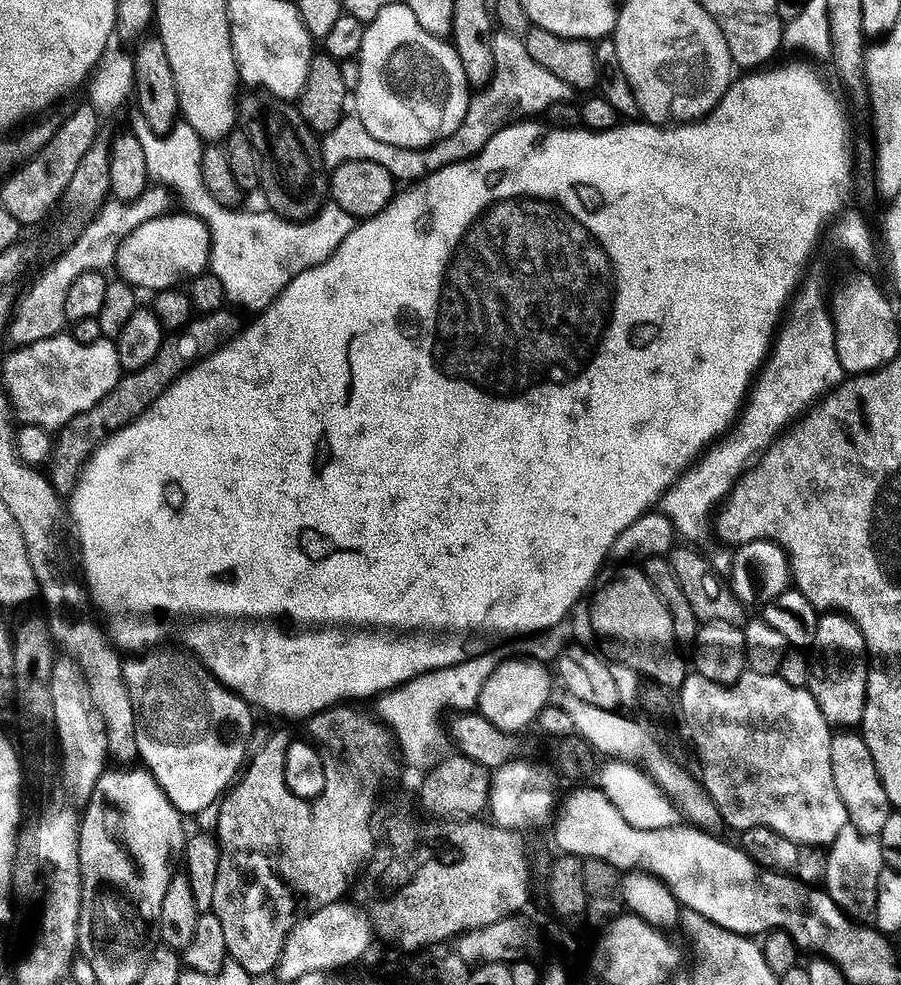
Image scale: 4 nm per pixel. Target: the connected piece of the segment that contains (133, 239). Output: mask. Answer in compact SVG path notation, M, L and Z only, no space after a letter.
M171 212L165 216L159 216L158 219L131 230L129 235L122 238L116 251L114 265L119 279L126 281L139 291L150 290L149 293L154 294L181 285L181 280L186 277L186 279L192 280L207 273L212 257L212 232L209 230L208 224L200 217L189 212L181 213Z

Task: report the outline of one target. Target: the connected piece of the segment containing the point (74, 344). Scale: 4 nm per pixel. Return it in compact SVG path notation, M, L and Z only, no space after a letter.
M61 334L51 340L16 350L16 353L4 364L3 391L14 409L15 415L24 419L25 425L34 428L61 430L79 415L86 414L98 406L120 385L122 369L116 344L111 339L103 338L92 345L82 345L68 334Z

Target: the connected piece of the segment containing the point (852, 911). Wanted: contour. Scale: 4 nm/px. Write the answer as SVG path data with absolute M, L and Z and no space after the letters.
M847 827L827 851L828 869L823 887L834 902L857 922L868 922L875 917L876 903L880 893L880 875L885 870L884 851L875 836L863 836L857 828Z

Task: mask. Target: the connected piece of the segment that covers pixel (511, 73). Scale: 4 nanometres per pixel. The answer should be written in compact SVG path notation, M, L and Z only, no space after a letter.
M497 31L491 49L495 53L492 84L485 83L484 92L477 96L475 93L469 99L466 118L453 136L439 140L433 148L399 148L386 142L378 142L378 138L374 138L374 134L370 134L370 130L362 126L359 116L348 114L323 137L325 166L328 170L335 170L346 162L378 162L378 166L386 166L386 170L390 170L390 174L401 185L418 184L427 176L441 172L446 166L473 160L502 129L513 127L517 123L515 120L520 120L523 116L540 118L551 104L570 95L568 85L554 78L550 70L542 70L542 66L538 66L538 62L530 58L528 45L523 39Z

